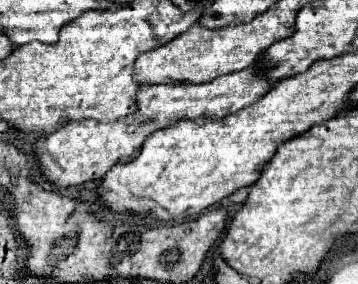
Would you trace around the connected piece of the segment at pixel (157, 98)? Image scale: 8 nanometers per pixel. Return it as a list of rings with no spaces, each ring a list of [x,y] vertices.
[[[247,67],[243,71],[221,75],[209,83],[173,83],[173,85],[149,85],[139,95],[139,107],[135,113],[121,117],[117,121],[109,123],[95,123],[95,121],[69,121],[61,129],[47,137],[41,137],[37,141],[37,157],[43,169],[43,175],[61,187],[69,185],[81,185],[91,179],[103,179],[105,173],[119,165],[133,161],[145,139],[153,135],[157,129],[163,129],[165,125],[171,125],[175,119],[199,119],[199,117],[211,117],[221,119],[229,113],[235,113],[257,99],[261,99],[269,89],[273,87],[273,81],[267,79],[267,75],[259,69]]]

